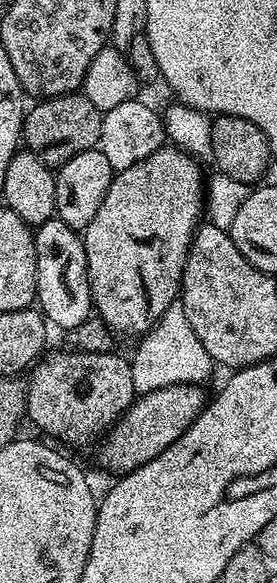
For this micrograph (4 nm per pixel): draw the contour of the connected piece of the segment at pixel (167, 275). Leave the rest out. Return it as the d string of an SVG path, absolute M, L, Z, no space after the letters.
M164 144L126 171L114 173L111 188L107 188L107 196L103 196L99 212L95 212L95 220L83 231L93 309L114 335L140 339L156 325L168 306L178 301L185 257L206 209L207 178L201 175L201 166L188 152Z

